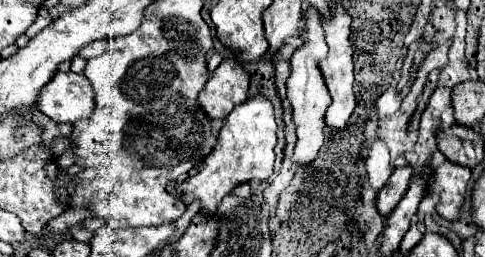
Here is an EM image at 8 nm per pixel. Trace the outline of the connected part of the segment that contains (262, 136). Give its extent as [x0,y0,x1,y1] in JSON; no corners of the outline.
[177,96,277,216]

